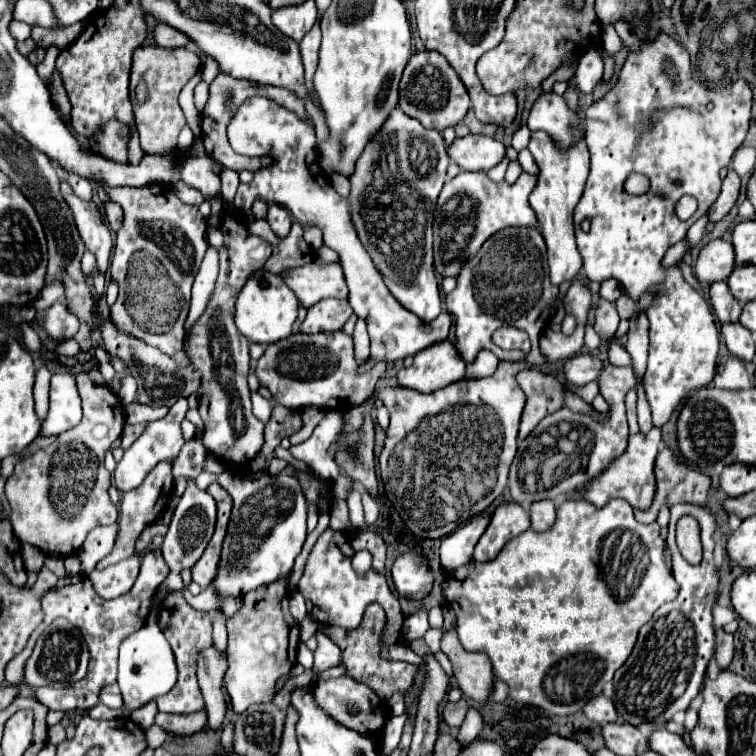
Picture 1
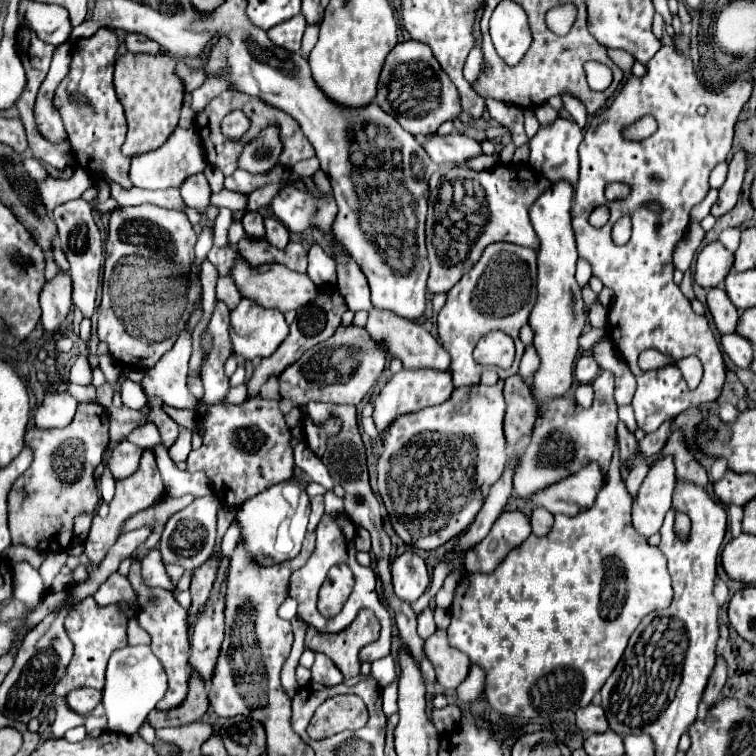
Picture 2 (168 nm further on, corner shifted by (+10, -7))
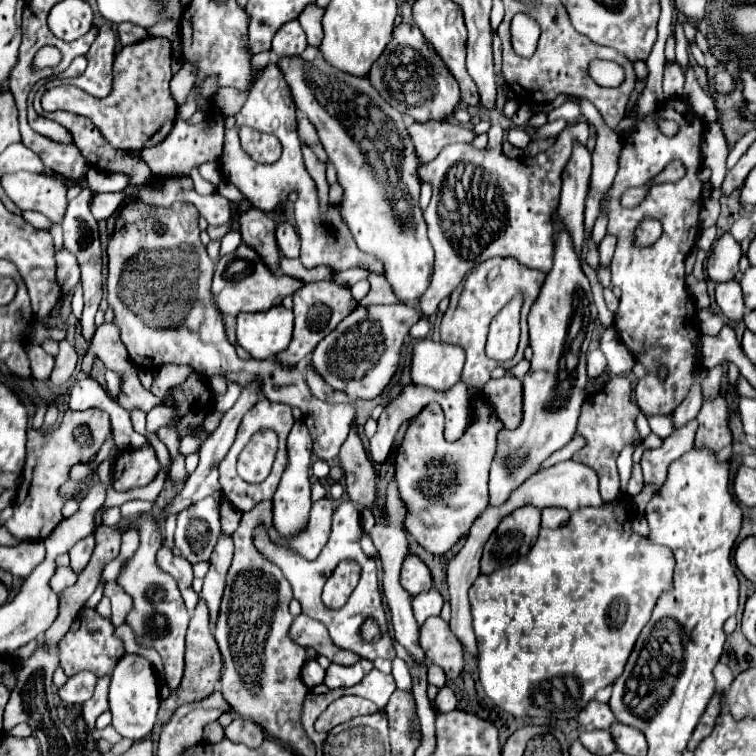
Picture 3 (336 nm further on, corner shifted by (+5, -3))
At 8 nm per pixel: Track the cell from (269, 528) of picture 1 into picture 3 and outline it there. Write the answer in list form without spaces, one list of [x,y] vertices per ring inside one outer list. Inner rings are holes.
[[[295,421],[287,437],[287,467],[283,471],[281,483],[273,497],[273,515],[275,515],[273,521],[281,535],[295,535],[307,525],[309,509],[311,509],[311,477],[309,477],[311,449],[313,449],[313,441],[311,441],[309,429],[305,427],[303,421]]]

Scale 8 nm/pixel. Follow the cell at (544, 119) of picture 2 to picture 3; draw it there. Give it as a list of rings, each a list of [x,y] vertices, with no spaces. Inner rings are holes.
[[[565,103],[565,105],[561,105],[561,107],[557,107],[549,113],[549,121],[555,121],[555,119],[565,119],[567,123],[579,121],[581,119],[581,109],[575,103]]]

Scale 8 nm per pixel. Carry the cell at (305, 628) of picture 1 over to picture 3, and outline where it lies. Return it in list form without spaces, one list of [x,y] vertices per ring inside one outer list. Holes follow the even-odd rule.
[[[237,717],[225,729],[225,737],[231,739],[233,743],[243,743],[247,747],[259,747],[263,743],[263,729],[249,719]]]

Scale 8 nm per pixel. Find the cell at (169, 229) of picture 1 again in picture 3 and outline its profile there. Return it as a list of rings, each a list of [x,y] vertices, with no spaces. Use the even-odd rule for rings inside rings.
[[[131,199],[121,209],[121,215],[115,221],[115,233],[107,247],[107,253],[109,253],[107,293],[109,293],[109,307],[113,307],[115,311],[113,323],[121,331],[121,341],[127,347],[129,357],[135,361],[139,369],[149,369],[149,371],[165,363],[175,363],[175,365],[189,365],[193,367],[193,371],[203,373],[207,377],[225,377],[229,383],[239,383],[241,387],[253,381],[261,381],[261,393],[269,401],[285,403],[289,407],[299,407],[303,411],[307,427],[313,435],[313,455],[323,461],[335,459],[357,415],[355,405],[349,405],[349,403],[333,405],[333,403],[313,397],[299,367],[283,367],[283,363],[277,363],[277,359],[243,361],[237,357],[235,347],[225,337],[223,319],[221,315],[217,315],[217,309],[211,299],[209,287],[211,287],[215,263],[209,259],[207,249],[199,239],[197,221],[199,221],[199,213],[189,203],[175,203],[171,207],[155,207],[155,205],[145,205],[145,203],[139,203],[137,199]],[[141,251],[153,251],[153,261],[149,263],[139,261]]]

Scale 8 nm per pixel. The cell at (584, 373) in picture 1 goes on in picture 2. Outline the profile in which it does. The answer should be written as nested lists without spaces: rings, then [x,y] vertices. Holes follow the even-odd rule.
[[[582,355],[578,361],[576,361],[576,367],[574,367],[574,377],[578,383],[592,383],[598,375],[600,367],[598,363],[592,359],[592,355]]]

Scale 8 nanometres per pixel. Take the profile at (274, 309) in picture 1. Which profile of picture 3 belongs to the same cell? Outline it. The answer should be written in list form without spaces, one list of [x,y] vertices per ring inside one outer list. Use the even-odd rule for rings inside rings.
[[[277,305],[263,313],[241,313],[237,315],[237,343],[243,345],[253,359],[269,359],[285,351],[293,335],[293,311]]]

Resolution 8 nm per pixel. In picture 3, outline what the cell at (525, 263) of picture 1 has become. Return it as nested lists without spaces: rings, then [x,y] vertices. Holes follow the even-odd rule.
[[[493,257],[493,259],[487,259],[481,265],[477,265],[465,277],[465,283],[463,283],[463,289],[461,289],[461,293],[457,297],[457,303],[455,303],[455,291],[451,293],[451,305],[445,311],[443,319],[441,319],[441,341],[463,347],[463,351],[467,355],[467,361],[465,361],[465,369],[463,369],[461,381],[465,381],[471,387],[483,387],[489,381],[489,376],[491,378],[491,371],[498,365],[503,365],[505,369],[513,367],[513,363],[498,363],[493,359],[489,359],[485,355],[485,341],[487,341],[487,329],[489,329],[491,319],[519,291],[525,293],[525,305],[523,305],[523,317],[521,317],[521,343],[519,343],[519,353],[511,361],[519,363],[523,359],[523,351],[529,345],[527,315],[529,315],[531,305],[539,297],[539,291],[541,291],[543,283],[545,283],[545,273],[529,269],[529,267],[523,267],[521,263],[517,263],[515,259],[509,259],[509,257],[507,259],[505,257]]]

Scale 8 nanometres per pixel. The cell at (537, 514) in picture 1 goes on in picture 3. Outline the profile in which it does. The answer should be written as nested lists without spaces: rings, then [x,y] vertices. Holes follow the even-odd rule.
[[[545,507],[543,509],[543,521],[541,521],[541,527],[547,527],[547,529],[557,529],[561,525],[565,525],[569,521],[569,511],[561,509],[561,507]]]

